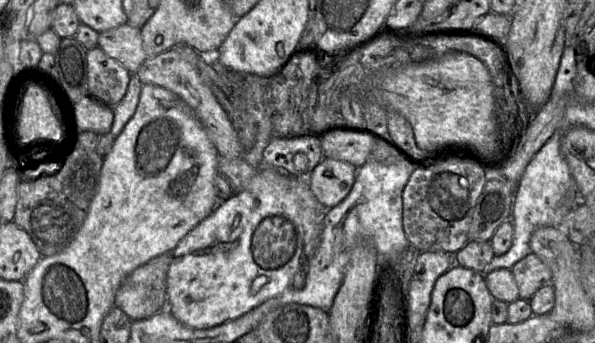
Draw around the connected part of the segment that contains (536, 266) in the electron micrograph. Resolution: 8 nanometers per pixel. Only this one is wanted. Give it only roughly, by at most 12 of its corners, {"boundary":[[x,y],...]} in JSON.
{"boundary":[[533,252],[512,268],[519,298],[551,284],[550,268]]}

